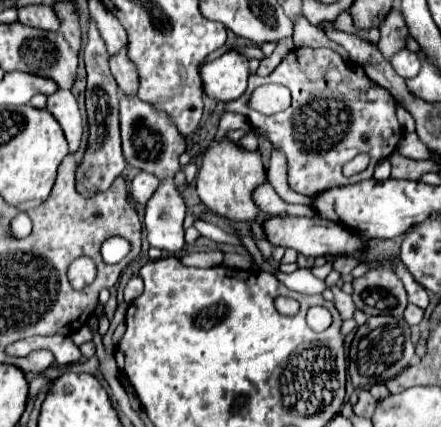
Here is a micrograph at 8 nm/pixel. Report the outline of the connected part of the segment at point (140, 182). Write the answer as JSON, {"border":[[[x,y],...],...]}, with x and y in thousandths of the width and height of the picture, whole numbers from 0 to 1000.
{"border":[[[313,405],[299,424],[295,424],[295,466],[313,480],[331,480],[331,471],[340,466],[340,457],[354,447],[358,438],[358,419],[349,410],[336,405]]]}

